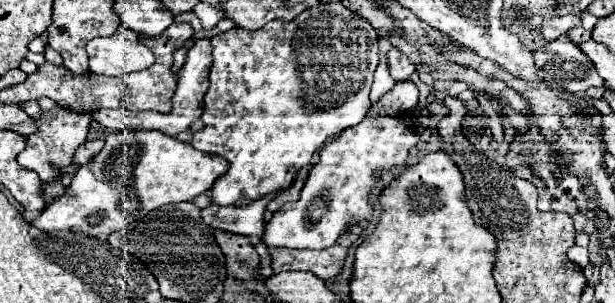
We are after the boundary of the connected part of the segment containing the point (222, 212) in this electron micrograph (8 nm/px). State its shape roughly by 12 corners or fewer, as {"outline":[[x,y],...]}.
{"outline":[[273,196],[247,206],[201,210],[217,230],[245,236],[263,234],[263,212]]}

